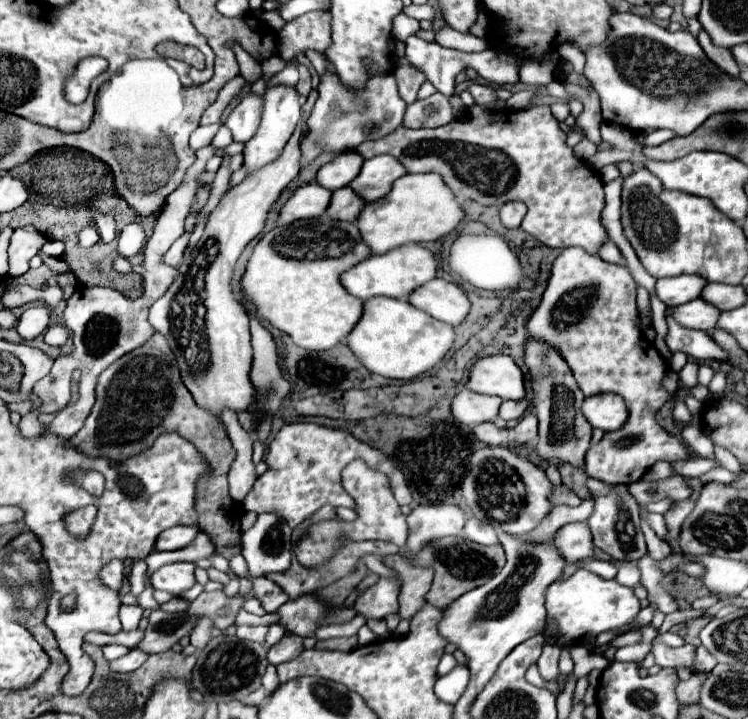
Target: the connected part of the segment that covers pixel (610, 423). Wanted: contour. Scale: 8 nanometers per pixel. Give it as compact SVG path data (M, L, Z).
M613 393L585 397L581 411L593 427L603 429L603 431L619 429L627 419L627 409L625 409L623 399Z

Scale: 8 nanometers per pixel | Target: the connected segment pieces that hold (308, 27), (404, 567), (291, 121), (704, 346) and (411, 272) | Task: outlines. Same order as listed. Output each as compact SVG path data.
M311 11L295 17L279 31L279 53L281 57L293 59L297 51L317 49L323 51L331 41L327 11Z
M387 555L383 557L383 563L387 563L391 569L397 569L401 575L402 586L399 594L399 615L410 619L425 603L425 596L431 587L433 571L431 569L417 569L409 565L399 555Z
M273 87L273 89L265 91L259 129L253 135L253 139L249 139L245 143L245 149L243 149L243 167L247 169L247 173L259 171L261 167L265 167L267 163L273 163L281 155L285 143L293 135L297 121L301 117L299 109L301 109L299 107L299 93L293 87Z
M667 319L667 323L669 323L669 333L665 337L665 343L673 353L683 351L683 353L695 357L697 361L705 361L705 359L729 361L727 353L707 333L679 327L673 319Z
M401 245L397 249L391 249L383 255L369 255L359 265L347 269L341 273L341 285L355 297L367 299L373 295L385 295L393 299L407 299L407 295L417 289L419 285L431 281L437 271L435 255L419 245Z

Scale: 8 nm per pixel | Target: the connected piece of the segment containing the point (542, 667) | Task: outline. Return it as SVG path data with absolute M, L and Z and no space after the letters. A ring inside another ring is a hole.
M557 645L543 647L543 655L537 661L537 667L539 667L539 673L543 675L543 679L555 679L559 675L559 669L557 669L559 655L561 655L561 649Z

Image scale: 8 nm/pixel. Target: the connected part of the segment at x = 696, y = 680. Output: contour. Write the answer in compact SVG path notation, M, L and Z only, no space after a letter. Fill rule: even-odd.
M691 675L689 681L679 681L677 685L677 699L679 703L697 703L699 699L699 687L703 683L703 677L699 675Z

